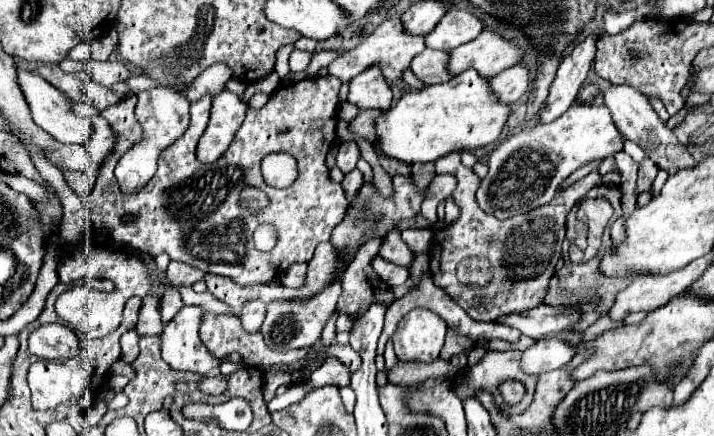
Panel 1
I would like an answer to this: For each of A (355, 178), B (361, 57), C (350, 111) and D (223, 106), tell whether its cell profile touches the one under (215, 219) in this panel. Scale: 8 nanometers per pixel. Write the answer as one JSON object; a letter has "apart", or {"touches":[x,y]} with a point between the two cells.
{"A":{"touches":[346,194]},"B":{"touches":[336,77]},"C":{"touches":[336,112]},"D":{"touches":[205,129]}}

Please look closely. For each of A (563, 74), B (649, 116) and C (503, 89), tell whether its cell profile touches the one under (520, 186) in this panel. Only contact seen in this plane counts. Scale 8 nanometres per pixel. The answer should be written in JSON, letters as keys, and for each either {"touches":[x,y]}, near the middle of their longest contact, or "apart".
{"A":{"touches":[557,117]},"B":{"touches":[613,121]},"C":"apart"}

